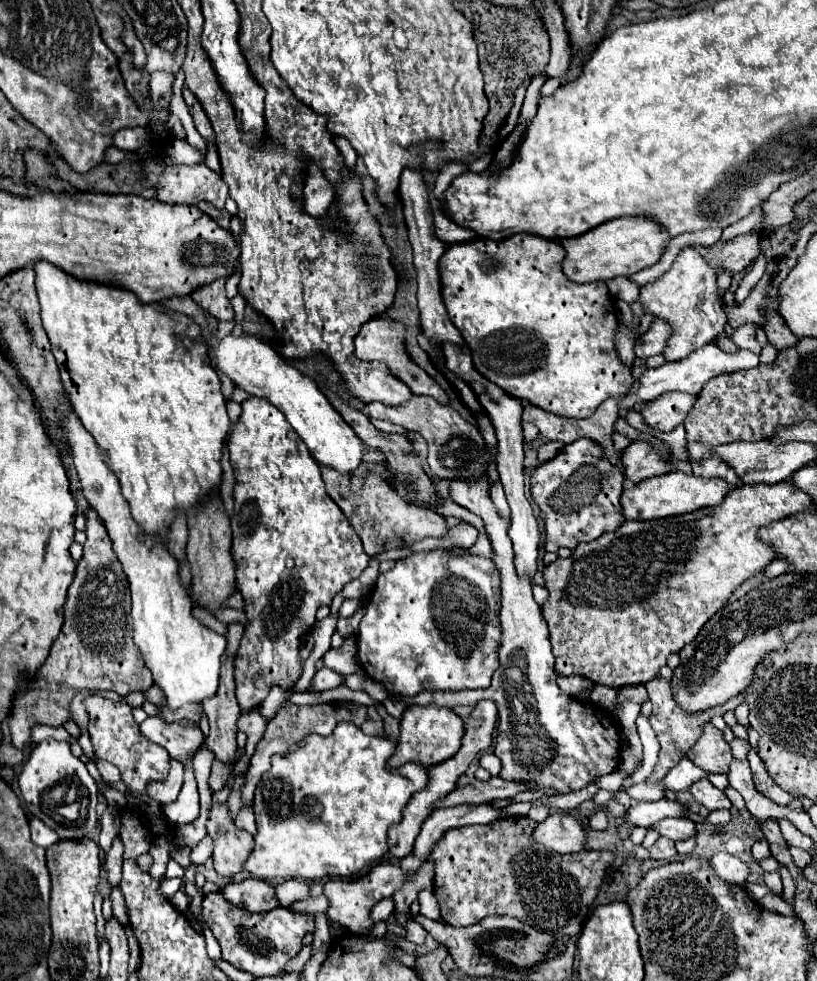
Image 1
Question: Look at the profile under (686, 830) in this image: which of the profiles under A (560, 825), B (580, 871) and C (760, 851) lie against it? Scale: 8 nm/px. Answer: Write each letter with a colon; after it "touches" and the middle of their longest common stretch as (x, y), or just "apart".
A: apart
B: apart
C: apart

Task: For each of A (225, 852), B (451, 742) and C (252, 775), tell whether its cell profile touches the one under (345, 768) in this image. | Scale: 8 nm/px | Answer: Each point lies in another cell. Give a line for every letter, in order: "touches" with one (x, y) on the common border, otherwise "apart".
A: touches (249, 854)
B: touches (404, 763)
C: touches (285, 752)

